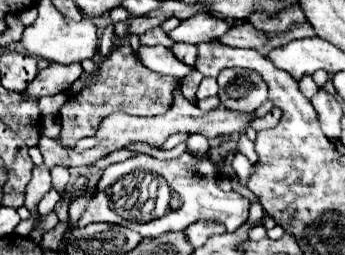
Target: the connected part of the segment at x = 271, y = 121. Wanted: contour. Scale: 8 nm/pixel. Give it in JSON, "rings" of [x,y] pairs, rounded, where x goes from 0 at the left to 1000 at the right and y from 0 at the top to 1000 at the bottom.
{"rings":[[[791,420],[765,459],[736,471],[728,498],[742,514],[794,502],[806,486],[814,459],[817,435],[803,420]]]}

